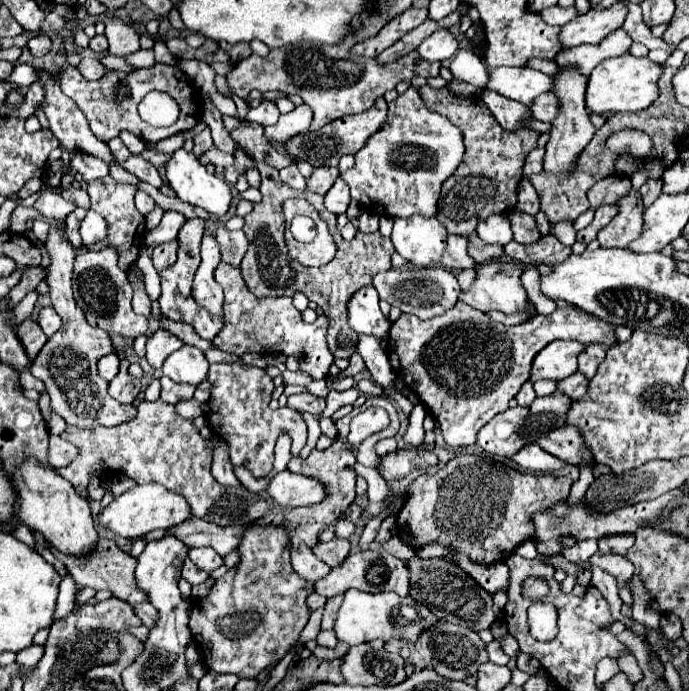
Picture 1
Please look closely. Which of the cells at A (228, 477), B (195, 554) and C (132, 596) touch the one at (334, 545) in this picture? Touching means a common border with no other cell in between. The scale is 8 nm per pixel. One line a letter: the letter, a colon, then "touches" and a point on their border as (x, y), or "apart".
A: apart
B: apart
C: apart

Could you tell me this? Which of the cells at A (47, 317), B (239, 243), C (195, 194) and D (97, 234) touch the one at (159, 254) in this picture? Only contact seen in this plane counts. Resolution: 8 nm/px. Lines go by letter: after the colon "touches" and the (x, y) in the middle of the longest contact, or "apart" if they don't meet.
A: apart
B: apart
C: apart
D: apart

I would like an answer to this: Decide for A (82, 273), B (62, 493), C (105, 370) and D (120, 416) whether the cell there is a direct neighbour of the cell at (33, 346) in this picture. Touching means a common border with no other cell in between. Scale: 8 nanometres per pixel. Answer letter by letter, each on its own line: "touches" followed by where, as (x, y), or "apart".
A: apart
B: apart
C: apart
D: touches (40, 348)

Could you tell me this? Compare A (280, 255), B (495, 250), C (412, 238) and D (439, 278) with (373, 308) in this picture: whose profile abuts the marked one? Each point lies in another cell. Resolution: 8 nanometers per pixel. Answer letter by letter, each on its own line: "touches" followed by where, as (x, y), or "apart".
A: touches (361, 287)
B: apart
C: apart
D: touches (376, 290)

